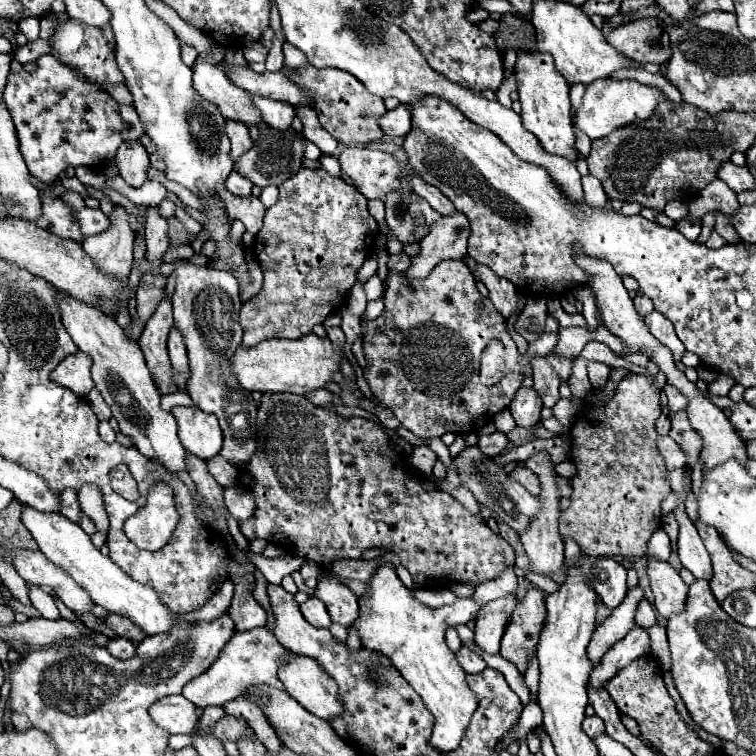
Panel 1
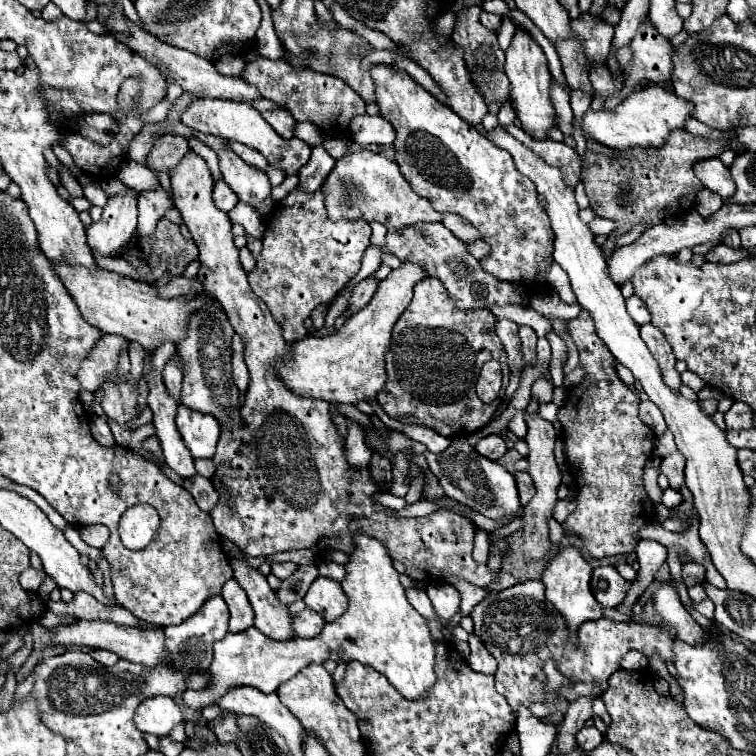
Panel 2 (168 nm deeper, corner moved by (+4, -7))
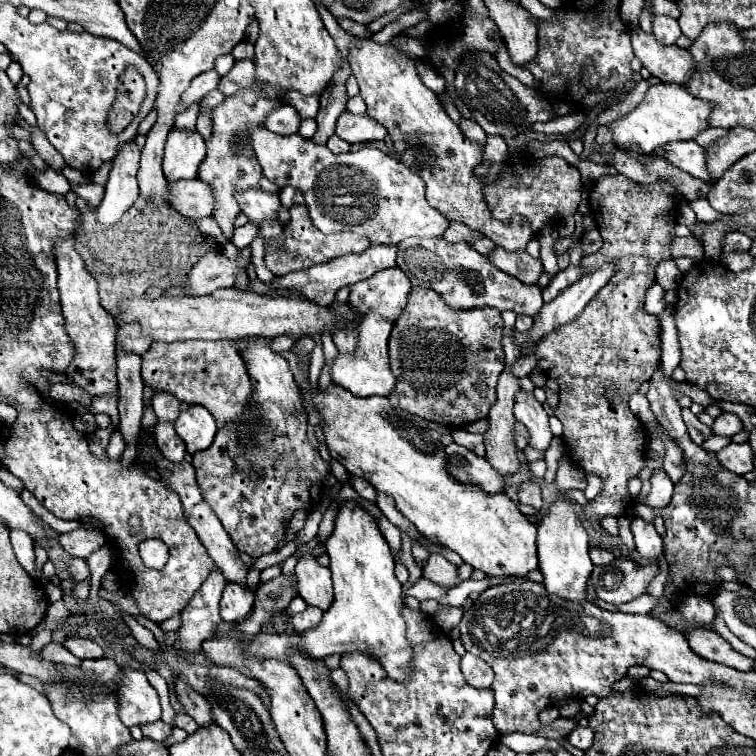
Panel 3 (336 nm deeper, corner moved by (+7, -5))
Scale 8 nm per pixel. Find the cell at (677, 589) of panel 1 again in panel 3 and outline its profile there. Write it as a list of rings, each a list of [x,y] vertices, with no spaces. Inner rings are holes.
[[[703,627],[691,629],[691,633],[687,635],[687,641],[689,641],[689,647],[707,661],[715,661],[739,671],[751,669],[753,659],[735,651],[721,635],[717,635],[711,629],[703,629]]]

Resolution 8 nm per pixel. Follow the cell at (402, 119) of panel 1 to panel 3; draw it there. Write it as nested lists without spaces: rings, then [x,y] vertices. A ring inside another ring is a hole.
[[[343,111],[337,119],[335,135],[345,139],[347,143],[369,143],[377,139],[385,139],[387,129],[373,121],[369,115],[353,115]]]

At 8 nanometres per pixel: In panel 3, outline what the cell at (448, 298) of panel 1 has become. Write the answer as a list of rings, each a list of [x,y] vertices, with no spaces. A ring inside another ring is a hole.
[[[413,287],[409,293],[409,303],[403,309],[399,321],[393,325],[393,331],[389,337],[391,371],[397,377],[397,385],[393,393],[389,395],[389,401],[395,407],[401,407],[429,421],[449,425],[453,429],[485,419],[489,415],[491,405],[495,403],[497,377],[505,367],[503,343],[501,343],[503,329],[505,325],[501,319],[501,311],[497,309],[491,309],[491,307],[453,309],[443,301],[443,297],[439,297],[439,293],[427,287]],[[481,375],[489,379],[489,385],[485,389],[477,387]]]

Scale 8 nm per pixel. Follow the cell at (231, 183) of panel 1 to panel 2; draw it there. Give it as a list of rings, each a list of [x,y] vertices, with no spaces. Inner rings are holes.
[[[220,179],[214,183],[214,203],[218,203],[218,207],[222,207],[222,211],[230,211],[236,207],[238,195]]]

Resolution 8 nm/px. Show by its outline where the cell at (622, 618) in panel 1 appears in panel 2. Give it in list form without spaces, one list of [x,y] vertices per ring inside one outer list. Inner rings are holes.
[[[642,539],[636,547],[636,555],[638,555],[638,563],[640,563],[640,571],[636,575],[636,581],[632,583],[630,591],[624,597],[624,605],[626,607],[634,607],[638,597],[654,583],[656,579],[656,571],[660,569],[660,565],[667,560],[668,551],[664,545],[660,545],[658,541]]]

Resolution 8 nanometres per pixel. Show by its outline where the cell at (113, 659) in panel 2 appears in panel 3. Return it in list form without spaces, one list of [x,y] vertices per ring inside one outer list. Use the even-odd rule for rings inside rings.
[[[71,637],[71,639],[63,641],[63,647],[67,647],[79,659],[99,659],[99,657],[103,657],[103,649],[95,641],[89,641],[89,639]]]

